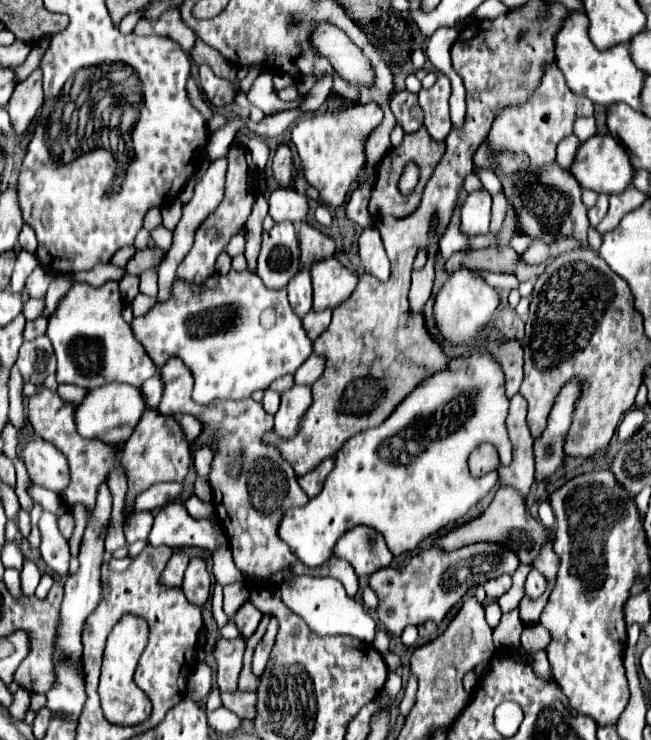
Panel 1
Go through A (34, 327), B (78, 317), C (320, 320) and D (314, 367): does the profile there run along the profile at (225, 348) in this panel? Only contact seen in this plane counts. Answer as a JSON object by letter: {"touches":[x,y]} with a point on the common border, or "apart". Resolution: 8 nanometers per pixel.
{"A":"apart","B":{"touches":[142,347]},"C":{"touches":[305,331]},"D":{"touches":[302,363]}}

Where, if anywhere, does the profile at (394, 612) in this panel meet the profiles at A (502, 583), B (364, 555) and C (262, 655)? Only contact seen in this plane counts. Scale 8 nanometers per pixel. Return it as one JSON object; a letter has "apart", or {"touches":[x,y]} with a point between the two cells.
{"A":{"touches":[497,576]},"B":{"touches":[380,569]},"C":"apart"}

